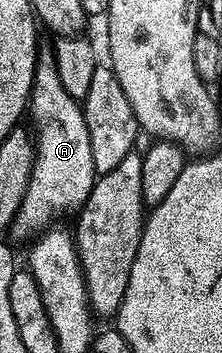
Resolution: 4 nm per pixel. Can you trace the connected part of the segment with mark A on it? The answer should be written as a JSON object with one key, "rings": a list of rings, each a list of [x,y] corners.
{"rings":[[[40,49],[36,53],[30,115],[31,111],[36,121],[36,160],[32,162],[28,188],[20,203],[18,227],[20,223],[24,231],[30,230],[31,227],[43,228],[44,221],[52,211],[64,211],[67,207],[83,207],[92,184],[98,178],[94,169],[94,157],[90,153],[90,133],[86,129],[83,106],[72,99],[70,93],[66,93],[66,89],[62,89],[62,80],[59,79],[56,68],[56,56],[51,50]]]}

